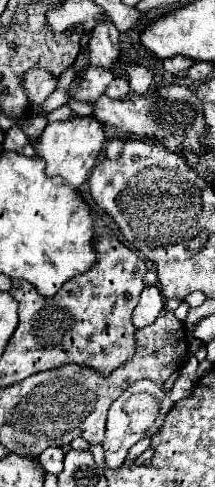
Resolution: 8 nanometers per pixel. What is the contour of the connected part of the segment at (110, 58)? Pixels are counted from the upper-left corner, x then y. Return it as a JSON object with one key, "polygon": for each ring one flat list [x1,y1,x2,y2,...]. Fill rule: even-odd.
{"polygon":[[112,20,104,24,96,24,92,30,90,50,88,50,88,64,112,70,120,58,120,44,118,44,118,30]]}

